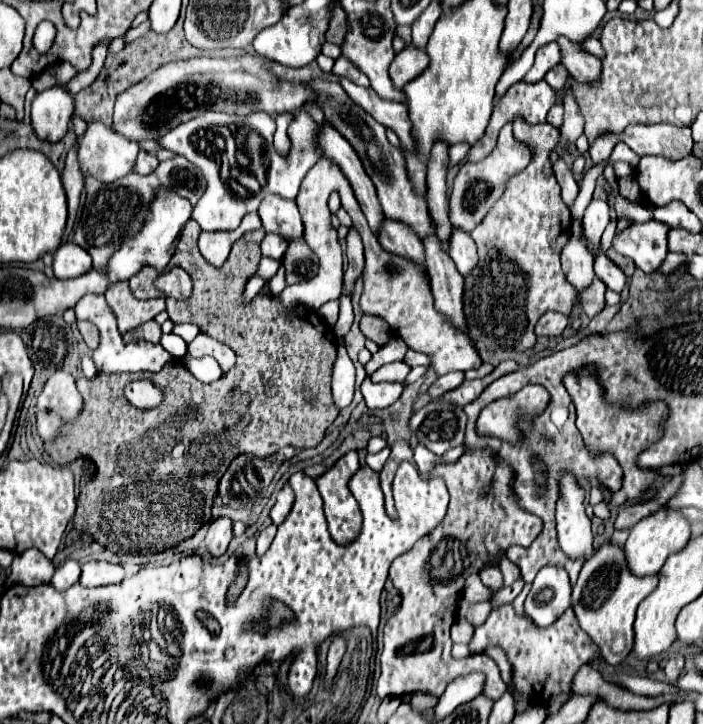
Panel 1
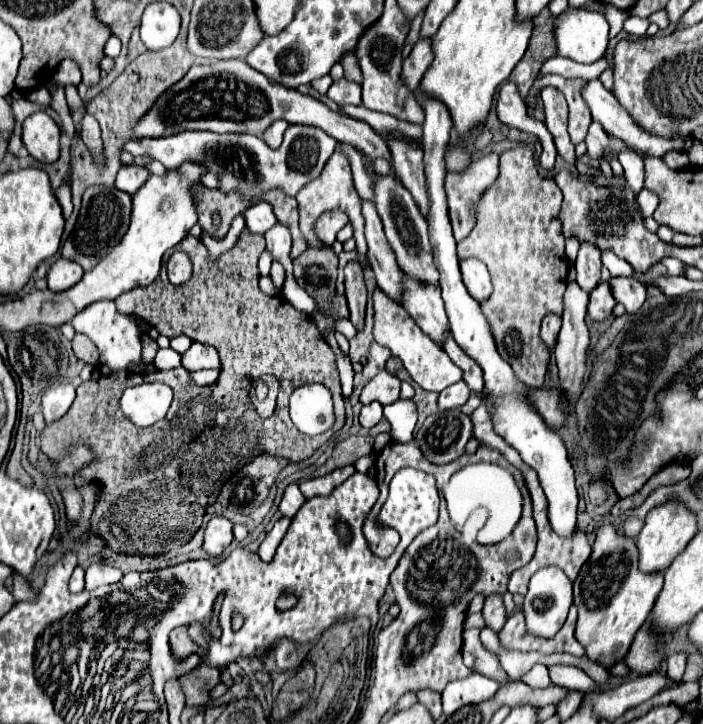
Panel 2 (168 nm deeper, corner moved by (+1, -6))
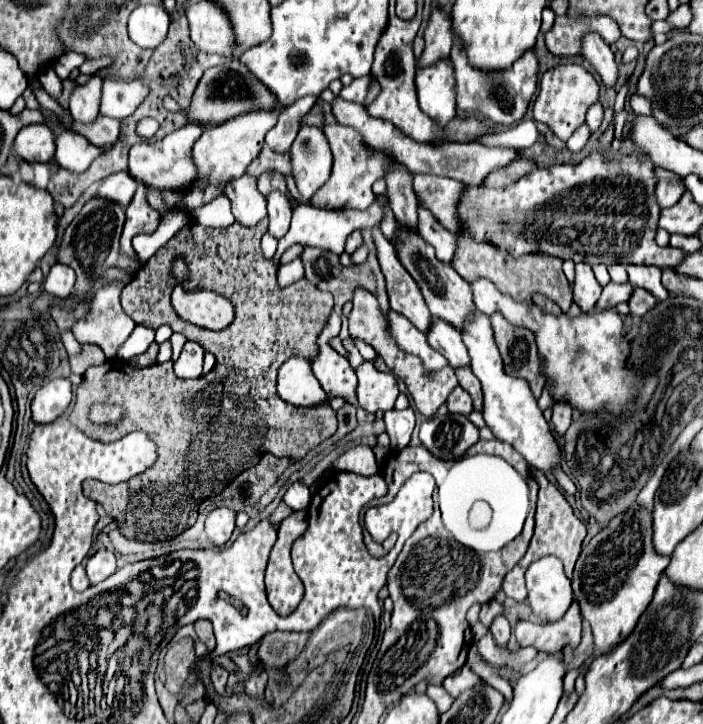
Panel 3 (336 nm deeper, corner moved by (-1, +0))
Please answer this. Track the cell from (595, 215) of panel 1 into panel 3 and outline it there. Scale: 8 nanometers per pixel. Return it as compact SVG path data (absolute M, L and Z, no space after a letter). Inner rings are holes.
M586 262L576 264L576 280L574 280L574 302L584 310L592 310L596 300L600 298L602 286L598 284L594 270Z

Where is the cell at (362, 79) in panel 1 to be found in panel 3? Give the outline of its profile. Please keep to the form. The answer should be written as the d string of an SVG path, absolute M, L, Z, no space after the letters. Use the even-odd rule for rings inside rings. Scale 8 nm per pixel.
M362 76L362 78L354 78L350 86L344 86L342 92L340 92L340 98L342 100L348 100L348 102L364 102L366 98L366 90L368 90L368 78Z

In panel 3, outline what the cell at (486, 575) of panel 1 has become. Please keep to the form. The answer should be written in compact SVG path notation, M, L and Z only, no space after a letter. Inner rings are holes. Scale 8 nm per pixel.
M502 614L496 616L494 622L492 622L492 626L490 626L490 632L494 634L496 642L498 642L500 646L504 646L504 644L508 642L508 638L510 638L510 624L508 624L508 620L506 620Z

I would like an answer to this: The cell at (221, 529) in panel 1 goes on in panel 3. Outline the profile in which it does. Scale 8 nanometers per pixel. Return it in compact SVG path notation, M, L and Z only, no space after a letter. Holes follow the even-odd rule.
M216 508L206 518L206 534L214 546L224 546L234 530L236 512L230 508Z

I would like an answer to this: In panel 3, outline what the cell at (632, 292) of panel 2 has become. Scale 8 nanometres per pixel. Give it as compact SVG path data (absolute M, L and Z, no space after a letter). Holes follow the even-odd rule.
M634 288L628 304L630 304L630 312L636 314L636 316L644 316L648 312L648 308L656 306L656 298L652 294L648 294L648 290L642 290L642 288Z

